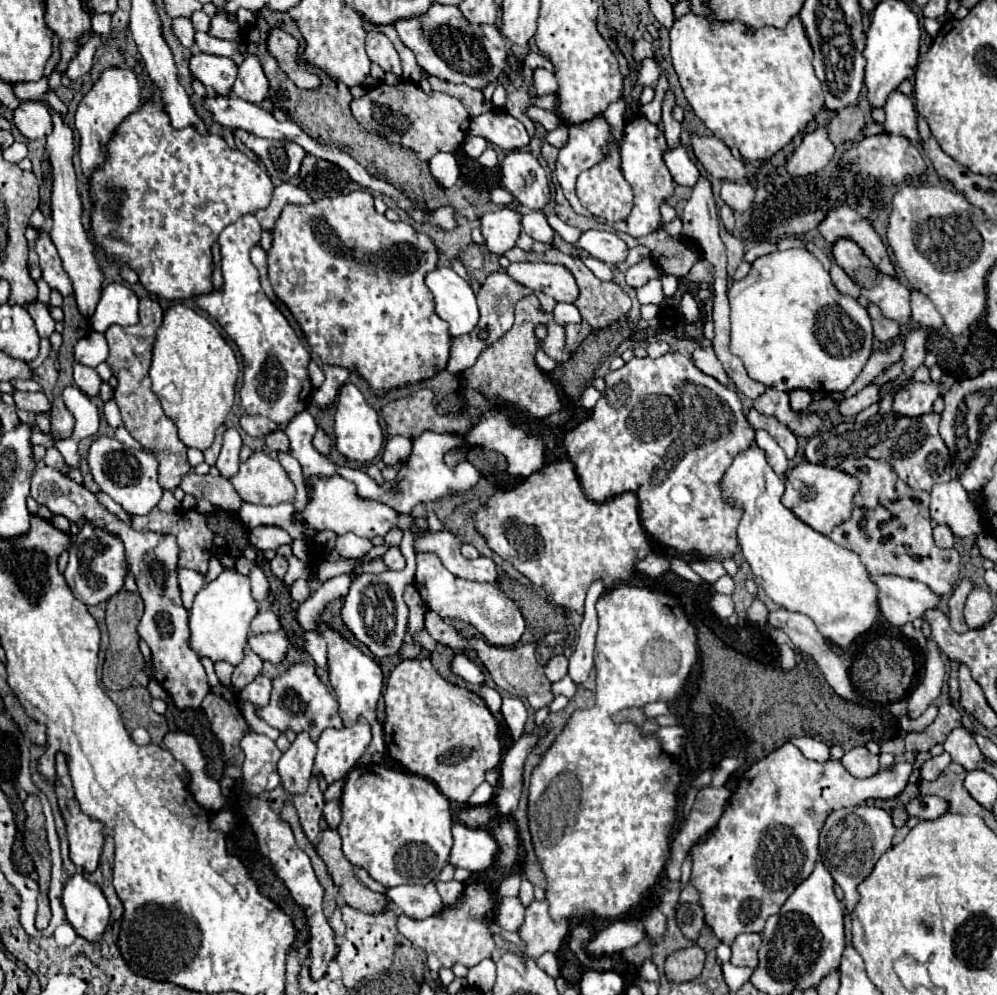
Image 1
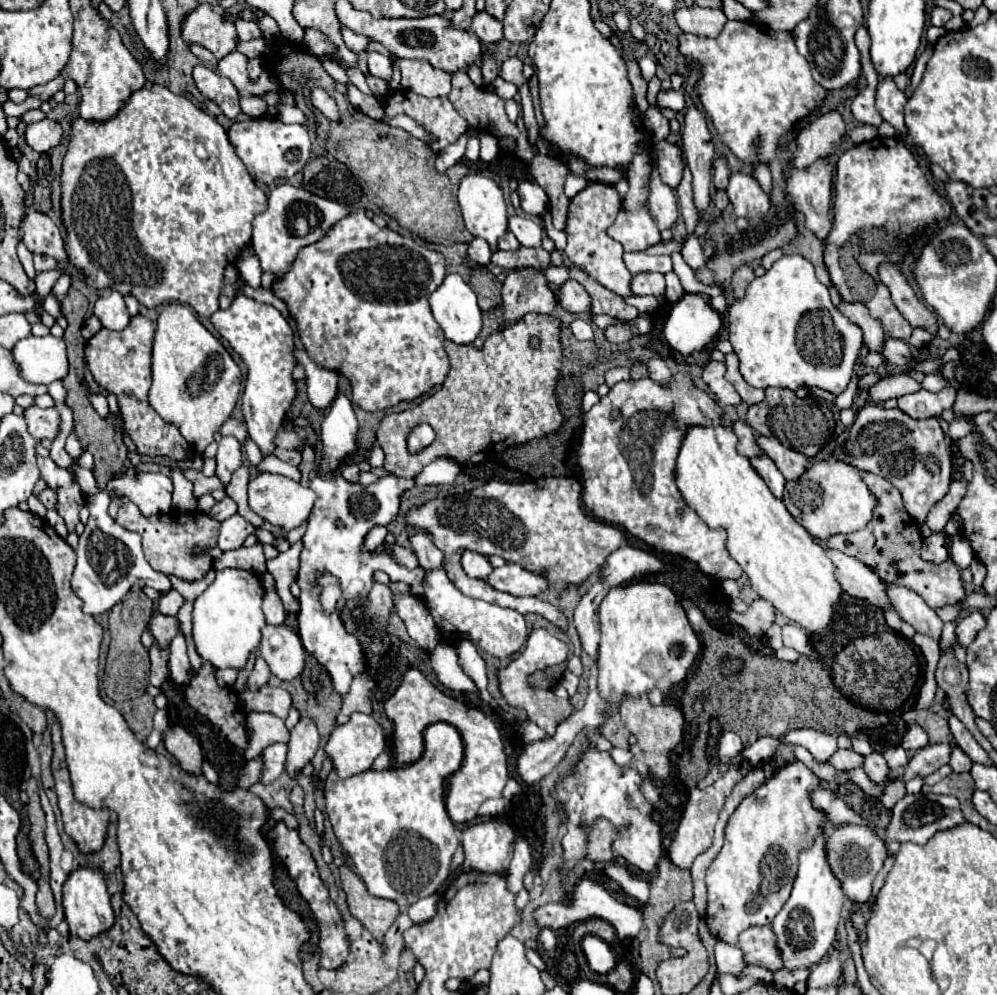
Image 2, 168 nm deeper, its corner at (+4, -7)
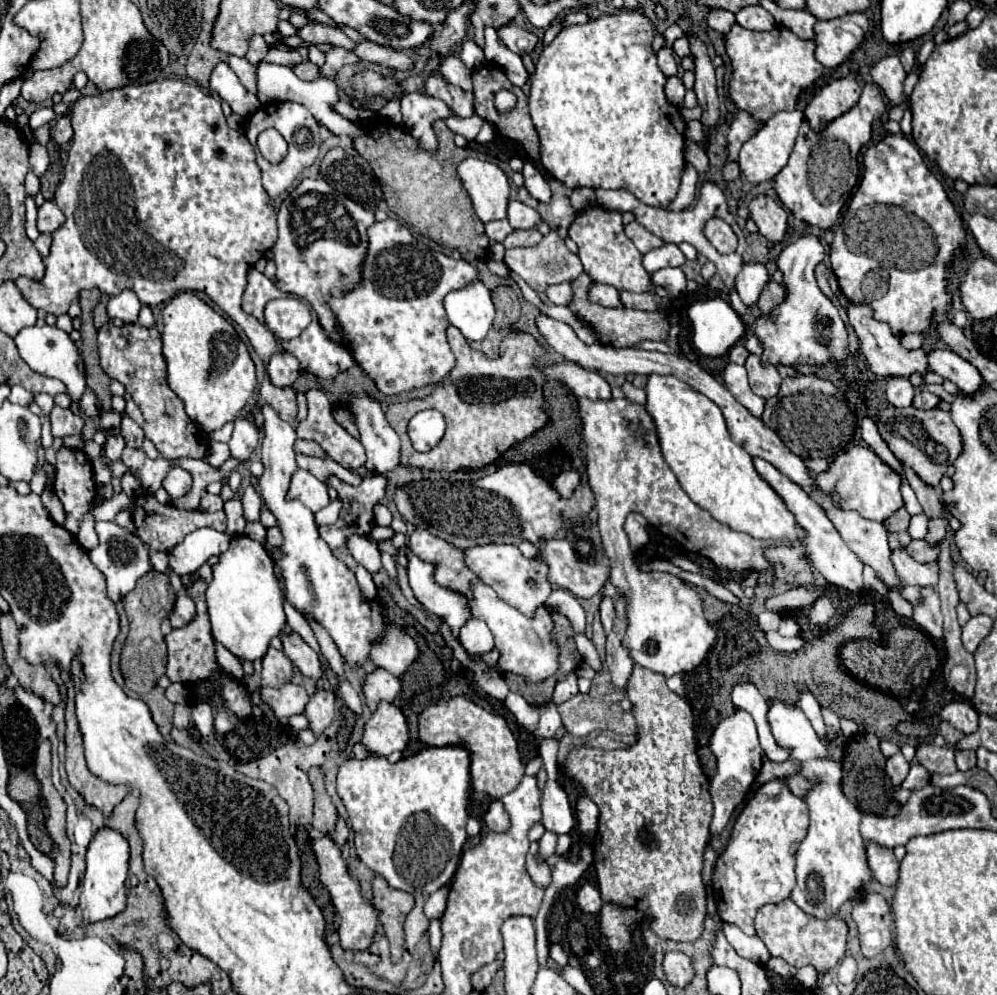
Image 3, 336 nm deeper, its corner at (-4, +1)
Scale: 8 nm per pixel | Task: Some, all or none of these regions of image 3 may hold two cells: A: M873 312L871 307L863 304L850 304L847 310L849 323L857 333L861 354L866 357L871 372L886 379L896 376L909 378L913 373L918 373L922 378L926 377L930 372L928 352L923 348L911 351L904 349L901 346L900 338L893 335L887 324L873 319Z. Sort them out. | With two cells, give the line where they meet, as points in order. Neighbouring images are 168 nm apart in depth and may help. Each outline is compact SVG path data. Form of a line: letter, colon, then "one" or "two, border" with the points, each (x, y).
A: one

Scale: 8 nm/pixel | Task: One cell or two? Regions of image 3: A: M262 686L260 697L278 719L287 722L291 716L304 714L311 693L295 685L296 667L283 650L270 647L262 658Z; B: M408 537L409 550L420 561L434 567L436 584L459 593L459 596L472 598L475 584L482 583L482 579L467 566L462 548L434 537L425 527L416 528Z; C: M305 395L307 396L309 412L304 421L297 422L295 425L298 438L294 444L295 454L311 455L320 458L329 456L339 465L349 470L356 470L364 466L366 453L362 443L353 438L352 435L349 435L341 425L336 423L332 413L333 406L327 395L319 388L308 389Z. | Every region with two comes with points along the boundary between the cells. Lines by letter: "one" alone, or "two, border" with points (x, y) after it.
A: two, border (293, 681), (287, 682), (279, 688), (262, 686)
B: one
C: two, border (298, 438), (314, 440), (328, 455)

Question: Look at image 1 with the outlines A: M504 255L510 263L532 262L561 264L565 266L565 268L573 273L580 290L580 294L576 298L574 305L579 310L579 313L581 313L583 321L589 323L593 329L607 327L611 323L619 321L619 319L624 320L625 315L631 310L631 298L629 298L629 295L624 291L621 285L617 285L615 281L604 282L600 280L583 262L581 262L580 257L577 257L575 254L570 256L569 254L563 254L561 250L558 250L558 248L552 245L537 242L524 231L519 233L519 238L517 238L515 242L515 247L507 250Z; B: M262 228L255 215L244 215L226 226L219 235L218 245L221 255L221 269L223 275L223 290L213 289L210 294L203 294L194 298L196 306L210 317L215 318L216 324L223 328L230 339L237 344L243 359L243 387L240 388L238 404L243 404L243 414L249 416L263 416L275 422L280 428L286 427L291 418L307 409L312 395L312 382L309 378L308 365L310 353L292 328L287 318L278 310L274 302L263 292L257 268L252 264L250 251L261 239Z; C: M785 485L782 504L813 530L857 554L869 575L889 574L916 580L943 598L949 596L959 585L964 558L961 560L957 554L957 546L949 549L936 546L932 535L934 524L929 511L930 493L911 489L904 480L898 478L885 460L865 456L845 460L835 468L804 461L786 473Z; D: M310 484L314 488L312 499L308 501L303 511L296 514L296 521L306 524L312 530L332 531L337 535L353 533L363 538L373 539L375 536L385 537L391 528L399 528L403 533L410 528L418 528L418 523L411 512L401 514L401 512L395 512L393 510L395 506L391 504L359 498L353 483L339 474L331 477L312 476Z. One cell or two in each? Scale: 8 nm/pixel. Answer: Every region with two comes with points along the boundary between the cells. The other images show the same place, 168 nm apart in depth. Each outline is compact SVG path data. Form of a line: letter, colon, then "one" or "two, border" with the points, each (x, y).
A: two, border (553, 246), (542, 252), (525, 251), (515, 247)
B: one
C: two, border (838, 467), (858, 479), (859, 489), (850, 516), (839, 523), (829, 536)
D: one

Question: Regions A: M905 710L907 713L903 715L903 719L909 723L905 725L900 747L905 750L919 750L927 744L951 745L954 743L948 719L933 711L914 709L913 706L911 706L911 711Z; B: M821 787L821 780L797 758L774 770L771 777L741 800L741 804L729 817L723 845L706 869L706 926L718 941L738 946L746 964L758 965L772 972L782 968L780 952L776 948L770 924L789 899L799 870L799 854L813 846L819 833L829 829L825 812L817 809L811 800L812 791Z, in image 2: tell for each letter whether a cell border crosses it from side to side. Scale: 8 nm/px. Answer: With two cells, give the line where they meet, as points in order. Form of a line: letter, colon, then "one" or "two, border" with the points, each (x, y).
A: two, border (908, 723), (917, 723), (926, 733), (928, 743)
B: two, border (769, 925), (762, 924), (747, 927), (737, 937), (738, 945)

